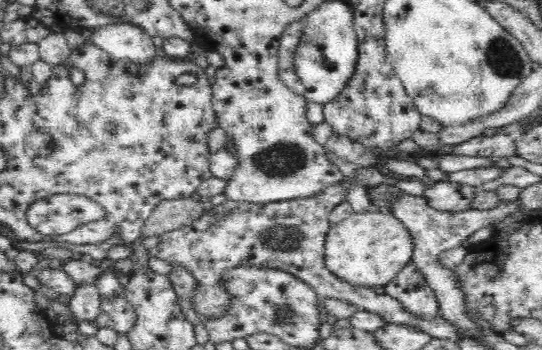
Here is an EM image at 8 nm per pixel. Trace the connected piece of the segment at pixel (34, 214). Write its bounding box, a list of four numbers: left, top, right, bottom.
[28,193,107,236]

